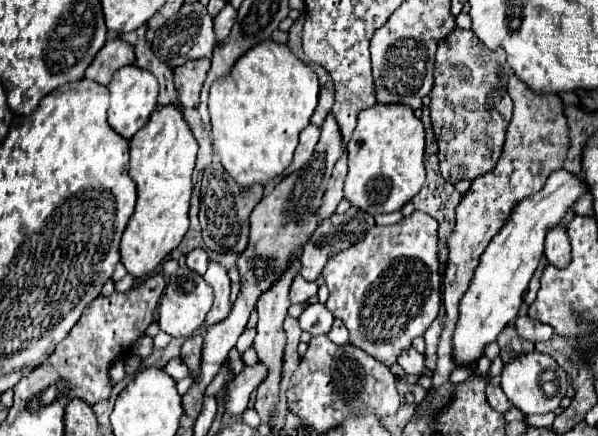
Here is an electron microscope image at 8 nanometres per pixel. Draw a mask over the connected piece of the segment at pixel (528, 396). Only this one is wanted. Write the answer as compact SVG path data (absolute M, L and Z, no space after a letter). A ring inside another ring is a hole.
M530 351L524 353L520 357L514 357L512 361L504 363L502 373L500 373L500 387L506 393L506 397L512 401L512 405L516 405L522 413L526 415L534 415L534 413L548 413L548 411L558 411L560 409L560 401L566 395L566 387L568 387L568 377L564 373L564 369L554 361L554 357L540 353L540 351ZM552 371L554 373L554 385L556 385L556 393L552 397L548 397L542 391L542 373Z

